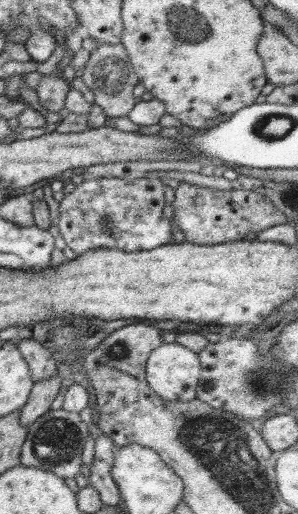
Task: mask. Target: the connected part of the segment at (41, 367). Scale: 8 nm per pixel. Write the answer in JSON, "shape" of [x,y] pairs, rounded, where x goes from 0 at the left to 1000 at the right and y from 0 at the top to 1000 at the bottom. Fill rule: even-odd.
{"shape":[[[104,656],[74,660],[57,675],[97,712],[111,745],[174,737],[188,730],[191,714],[174,683],[154,679],[151,669],[131,667]]]}

